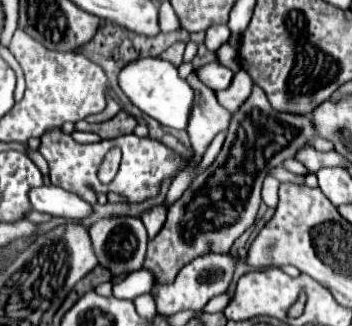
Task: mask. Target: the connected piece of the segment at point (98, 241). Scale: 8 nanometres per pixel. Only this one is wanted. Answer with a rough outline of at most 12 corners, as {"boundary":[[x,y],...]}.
{"boundary":[[110,216],[90,228],[98,264],[136,272],[148,234],[140,218]]}

